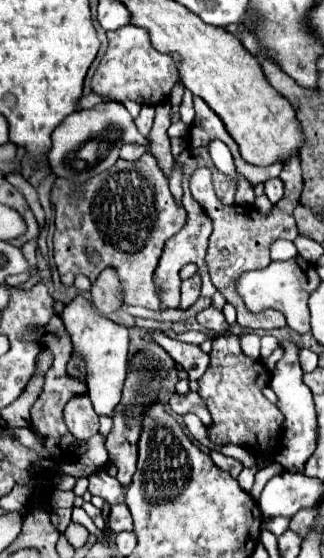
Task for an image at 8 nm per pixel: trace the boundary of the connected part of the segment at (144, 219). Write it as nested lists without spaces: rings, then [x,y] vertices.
[[[146,152],[136,162],[118,160],[110,170],[84,182],[78,194],[72,192],[72,182],[56,178],[52,202],[56,206],[54,262],[62,284],[72,286],[78,274],[94,282],[110,266],[120,274],[126,304],[160,310],[152,274],[166,240],[186,224],[186,210],[176,206],[156,158]]]

